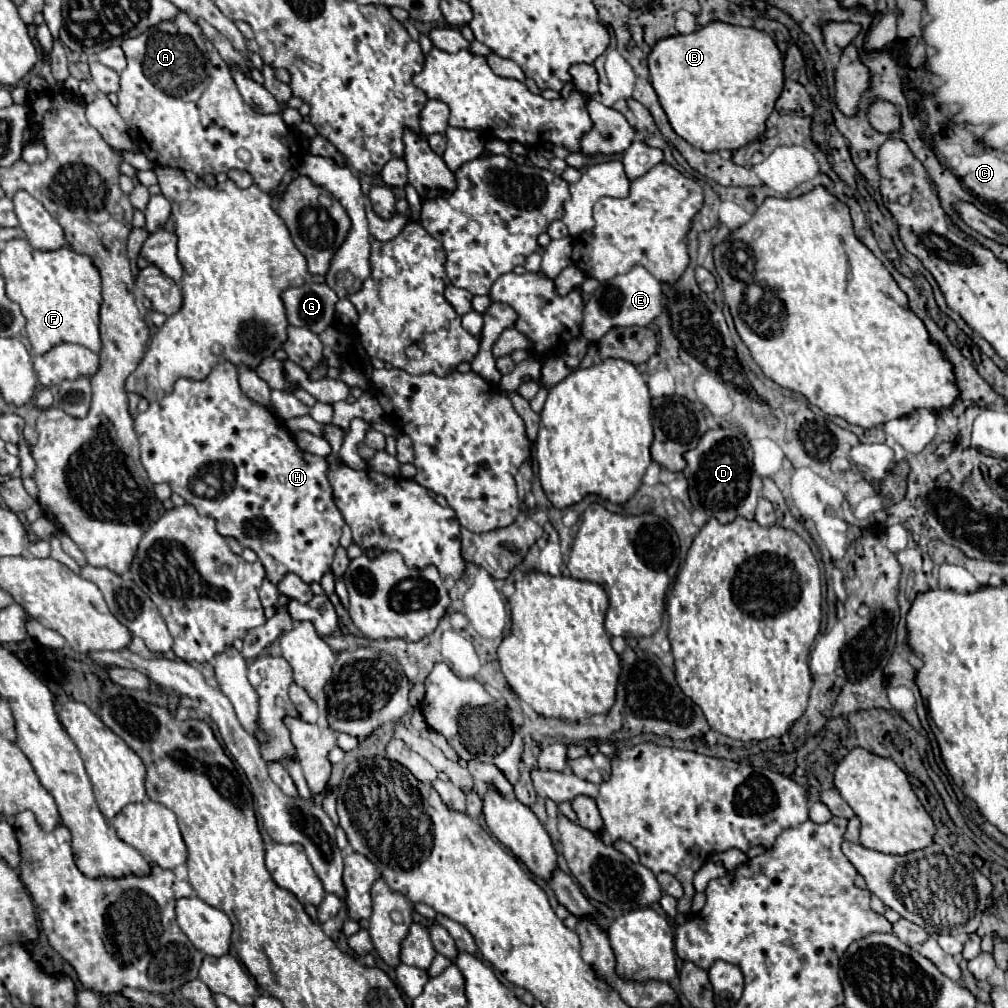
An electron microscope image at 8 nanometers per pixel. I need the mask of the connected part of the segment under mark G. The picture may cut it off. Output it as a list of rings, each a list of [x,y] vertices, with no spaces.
[[[307,282],[297,288],[287,288],[281,294],[281,300],[291,326],[309,328],[311,332],[321,334],[331,326],[339,298],[331,288],[327,288],[327,284]]]

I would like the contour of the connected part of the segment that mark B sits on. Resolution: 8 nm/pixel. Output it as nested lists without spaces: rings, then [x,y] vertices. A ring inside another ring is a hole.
[[[719,20],[715,22],[709,22],[705,26],[701,26],[699,30],[691,32],[691,34],[677,34],[677,36],[669,36],[669,38],[663,38],[659,40],[653,48],[651,48],[651,54],[649,54],[649,70],[651,70],[651,84],[659,96],[659,102],[669,118],[669,124],[673,126],[673,130],[685,138],[689,144],[701,148],[703,152],[719,152],[719,150],[737,150],[741,146],[745,146],[747,142],[759,138],[763,132],[765,132],[765,120],[769,118],[769,114],[773,112],[773,106],[775,106],[775,100],[779,98],[781,90],[783,90],[783,56],[775,44],[775,40],[763,32],[763,30],[757,30],[757,28],[743,28],[743,26],[733,26],[733,24],[723,24]]]

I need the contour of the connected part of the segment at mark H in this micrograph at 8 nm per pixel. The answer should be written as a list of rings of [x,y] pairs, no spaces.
[[[225,364],[221,368],[213,368],[211,374],[205,378],[205,380],[189,380],[189,378],[181,378],[175,382],[173,386],[173,392],[167,394],[163,400],[159,402],[151,402],[149,410],[143,412],[143,414],[137,414],[135,420],[135,432],[137,432],[137,438],[141,442],[141,464],[145,466],[147,470],[147,476],[153,484],[157,482],[165,482],[171,486],[171,490],[175,494],[179,494],[187,504],[195,506],[197,512],[201,516],[211,516],[215,522],[217,522],[217,532],[221,536],[233,536],[241,546],[245,548],[251,548],[261,564],[265,566],[265,572],[267,572],[267,578],[273,582],[273,584],[279,584],[279,580],[283,580],[285,574],[293,572],[297,576],[301,576],[301,579],[311,584],[313,582],[320,582],[321,578],[329,570],[331,570],[331,560],[335,556],[335,550],[339,546],[339,538],[341,538],[341,528],[345,524],[341,512],[337,510],[335,502],[333,502],[333,494],[331,494],[331,484],[325,476],[327,472],[327,462],[321,458],[321,456],[315,456],[315,454],[307,454],[303,450],[299,450],[299,446],[295,444],[295,440],[291,438],[291,432],[285,430],[285,426],[279,424],[279,420],[267,412],[261,404],[253,402],[251,398],[247,398],[241,388],[239,388],[239,380],[237,380],[237,368],[235,364]]]

